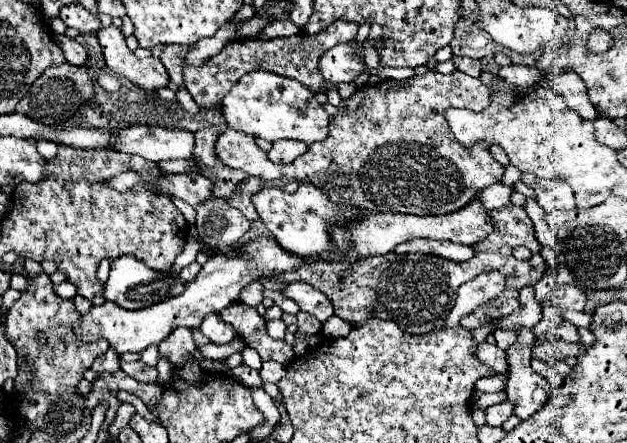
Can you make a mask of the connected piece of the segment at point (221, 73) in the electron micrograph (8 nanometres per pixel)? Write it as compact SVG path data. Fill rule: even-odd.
M335 20L321 34L315 34L315 36L301 32L301 34L295 34L289 38L273 38L273 40L261 40L261 38L231 40L219 54L211 56L201 66L193 66L193 64L183 62L185 88L193 96L193 100L197 102L199 108L203 108L203 110L215 108L219 112L221 112L221 100L229 92L229 88L233 88L233 84L237 84L237 80L241 80L241 76L245 76L245 72L253 72L253 70L277 72L281 76L289 76L289 78L303 82L313 94L317 94L317 92L327 94L325 78L321 76L321 70L317 68L317 60L329 48L333 48L341 42L351 42L355 38L357 30L359 30L359 24L355 24L355 22Z

